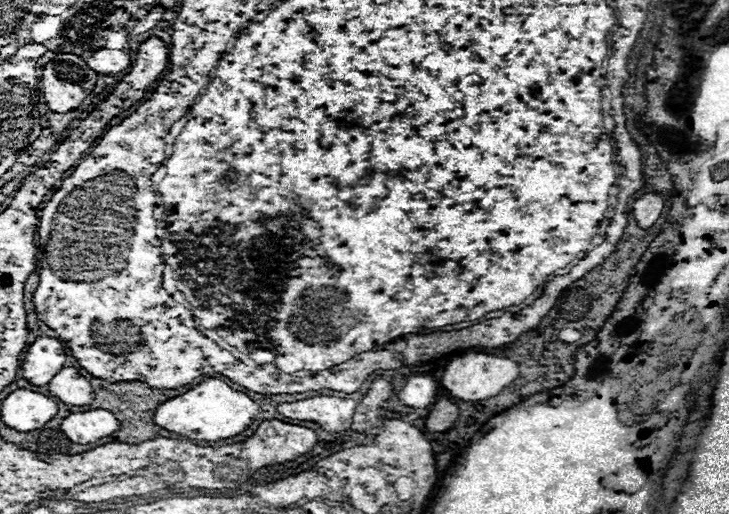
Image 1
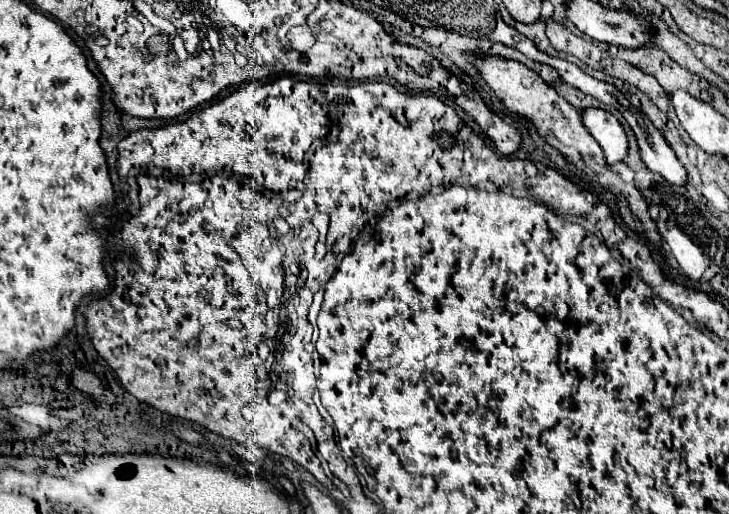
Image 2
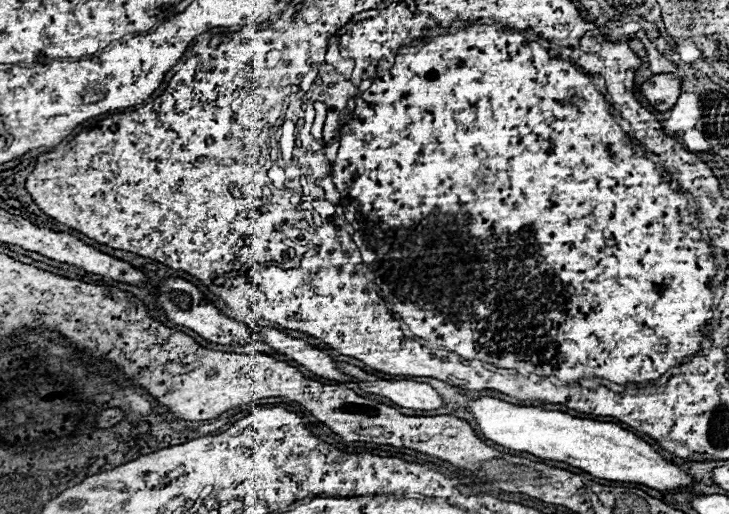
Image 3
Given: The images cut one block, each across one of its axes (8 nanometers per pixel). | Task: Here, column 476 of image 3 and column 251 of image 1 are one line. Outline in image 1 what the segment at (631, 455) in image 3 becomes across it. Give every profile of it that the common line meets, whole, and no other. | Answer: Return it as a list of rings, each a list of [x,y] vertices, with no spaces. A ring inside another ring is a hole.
[[[208,378],[202,384],[188,390],[186,394],[160,404],[154,412],[154,422],[168,432],[176,432],[192,440],[218,442],[246,432],[258,414],[260,414],[260,406],[250,396],[232,390],[226,382],[218,378]]]

